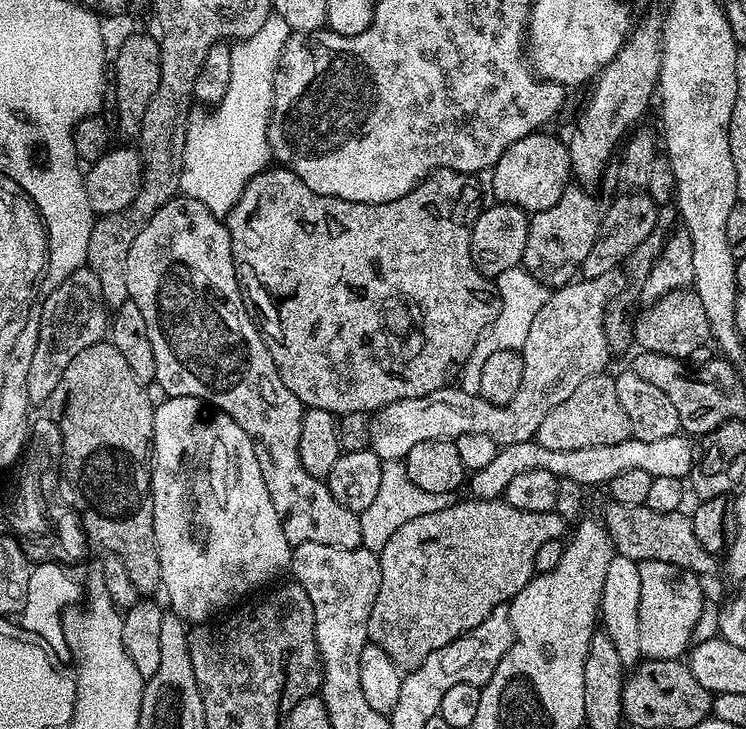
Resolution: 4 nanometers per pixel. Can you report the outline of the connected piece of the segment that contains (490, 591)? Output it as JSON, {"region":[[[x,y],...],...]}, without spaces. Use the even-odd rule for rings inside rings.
{"region":[[[467,498],[459,504],[453,502],[448,508],[435,510],[433,513],[424,514],[422,517],[413,518],[404,526],[399,526],[390,540],[378,555],[380,557],[380,569],[382,570],[382,582],[378,586],[378,598],[374,602],[374,610],[370,610],[370,622],[368,623],[368,638],[373,644],[377,644],[393,662],[402,670],[411,670],[418,667],[434,650],[454,642],[454,638],[461,636],[466,630],[474,630],[486,614],[490,614],[495,608],[507,605],[516,597],[522,589],[532,580],[536,567],[534,566],[534,554],[538,554],[536,545],[536,515],[528,516],[530,510],[519,510],[512,512],[514,506],[510,506],[504,499],[499,500],[477,500]]]}

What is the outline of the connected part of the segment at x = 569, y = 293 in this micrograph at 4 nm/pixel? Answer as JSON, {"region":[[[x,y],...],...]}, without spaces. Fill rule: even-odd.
{"region":[[[611,275],[599,276],[593,280],[577,278],[571,284],[563,284],[549,295],[546,306],[538,310],[534,323],[530,326],[530,334],[526,334],[524,347],[519,355],[522,362],[522,380],[518,385],[514,398],[506,405],[491,405],[483,398],[474,394],[466,394],[459,386],[439,388],[430,394],[422,394],[422,398],[406,398],[393,404],[387,404],[385,408],[376,409],[368,422],[368,443],[374,454],[378,454],[381,462],[385,460],[403,461],[408,451],[418,442],[430,442],[431,440],[455,441],[462,434],[486,434],[498,446],[513,444],[514,442],[526,442],[533,439],[542,426],[542,418],[558,406],[558,402],[570,398],[575,388],[582,386],[586,378],[599,376],[610,359],[606,334],[604,333],[604,307],[614,295]]]}

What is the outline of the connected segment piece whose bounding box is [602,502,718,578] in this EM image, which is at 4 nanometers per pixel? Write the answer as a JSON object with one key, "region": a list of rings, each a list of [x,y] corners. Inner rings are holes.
{"region":[[[612,502],[609,505],[605,514],[602,514],[602,519],[617,555],[637,562],[641,560],[670,562],[670,566],[685,568],[687,572],[694,572],[701,578],[714,575],[716,568],[718,572],[717,557],[708,552],[706,546],[702,546],[702,542],[698,542],[698,538],[694,535],[691,515],[683,511],[650,510],[645,504],[622,506]]]}

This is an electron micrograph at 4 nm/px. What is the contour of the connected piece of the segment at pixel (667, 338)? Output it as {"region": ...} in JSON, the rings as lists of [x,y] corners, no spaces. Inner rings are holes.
{"region":[[[695,291],[672,292],[661,300],[653,300],[634,320],[634,344],[637,349],[673,356],[675,360],[687,361],[688,356],[703,350],[713,343],[710,322],[706,319],[706,310],[696,297]]]}

